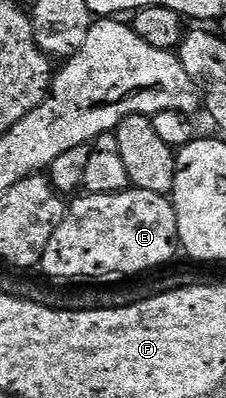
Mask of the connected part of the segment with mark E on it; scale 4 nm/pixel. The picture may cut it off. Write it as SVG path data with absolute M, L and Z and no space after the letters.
M133 188L115 194L83 193L69 203L60 228L52 232L40 270L50 280L106 280L109 274L142 276L172 261L179 246L176 212L167 195Z

